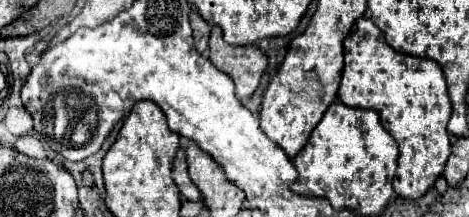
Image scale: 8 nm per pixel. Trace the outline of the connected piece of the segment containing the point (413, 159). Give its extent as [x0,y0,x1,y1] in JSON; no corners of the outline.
[338,17,452,199]

